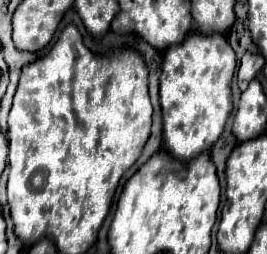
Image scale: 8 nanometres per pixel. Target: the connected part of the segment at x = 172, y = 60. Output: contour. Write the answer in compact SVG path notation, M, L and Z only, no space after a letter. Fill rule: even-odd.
M193 32L187 36L187 42L179 46L171 46L163 58L163 72L161 72L161 108L163 108L163 146L175 160L191 160L197 154L209 152L211 146L219 140L223 126L229 118L233 108L231 104L231 80L235 72L235 52L229 46L225 34L211 34L203 36Z

